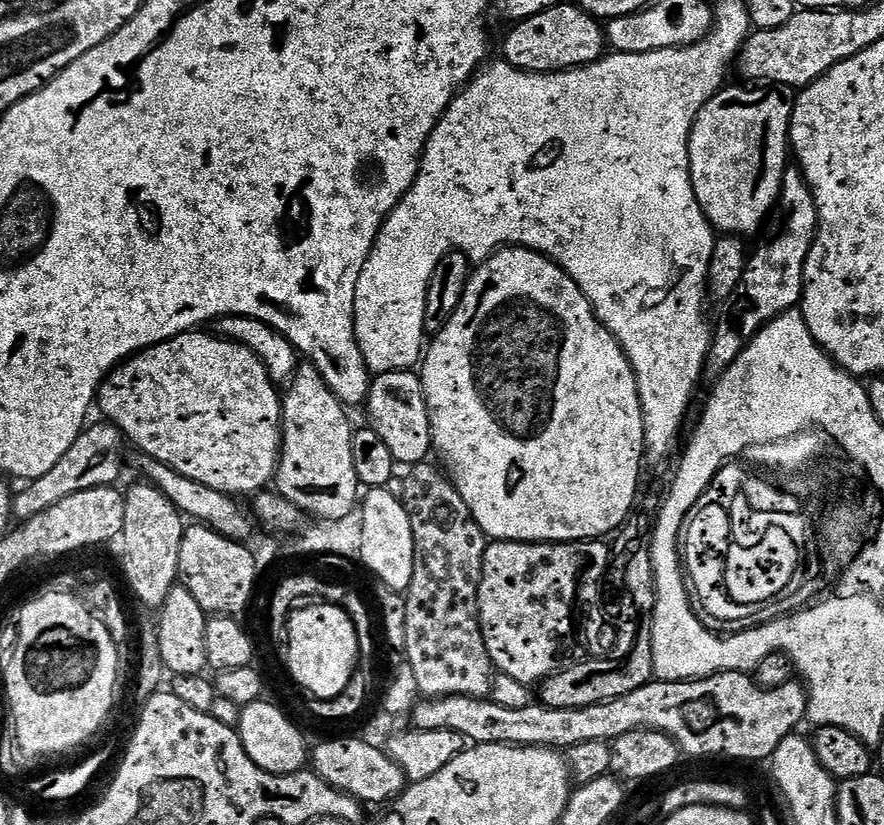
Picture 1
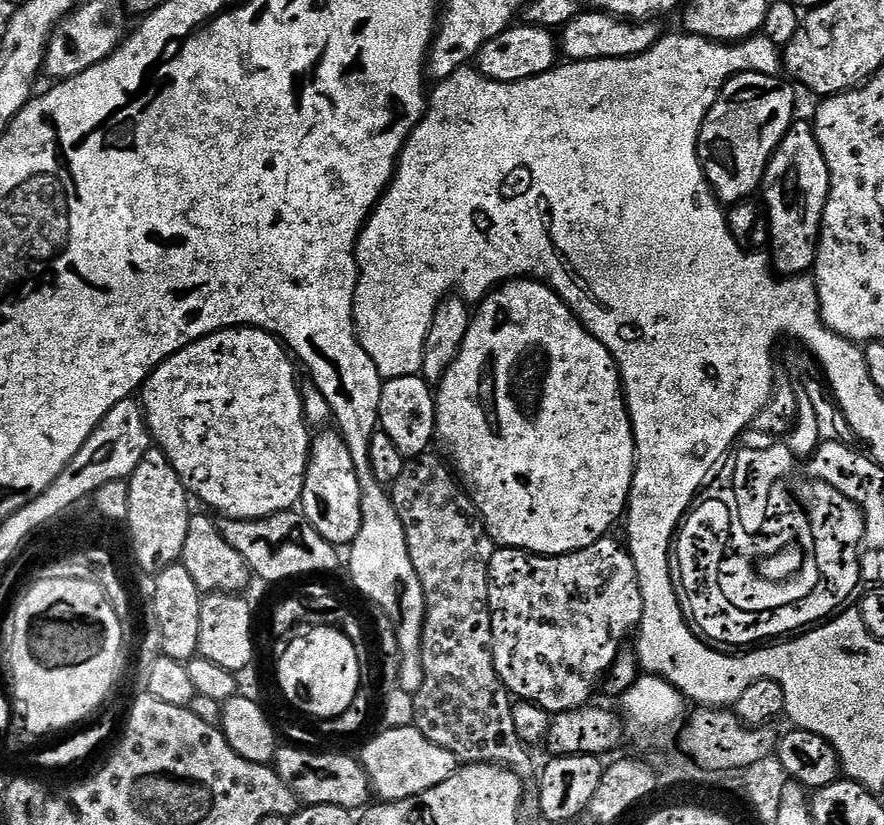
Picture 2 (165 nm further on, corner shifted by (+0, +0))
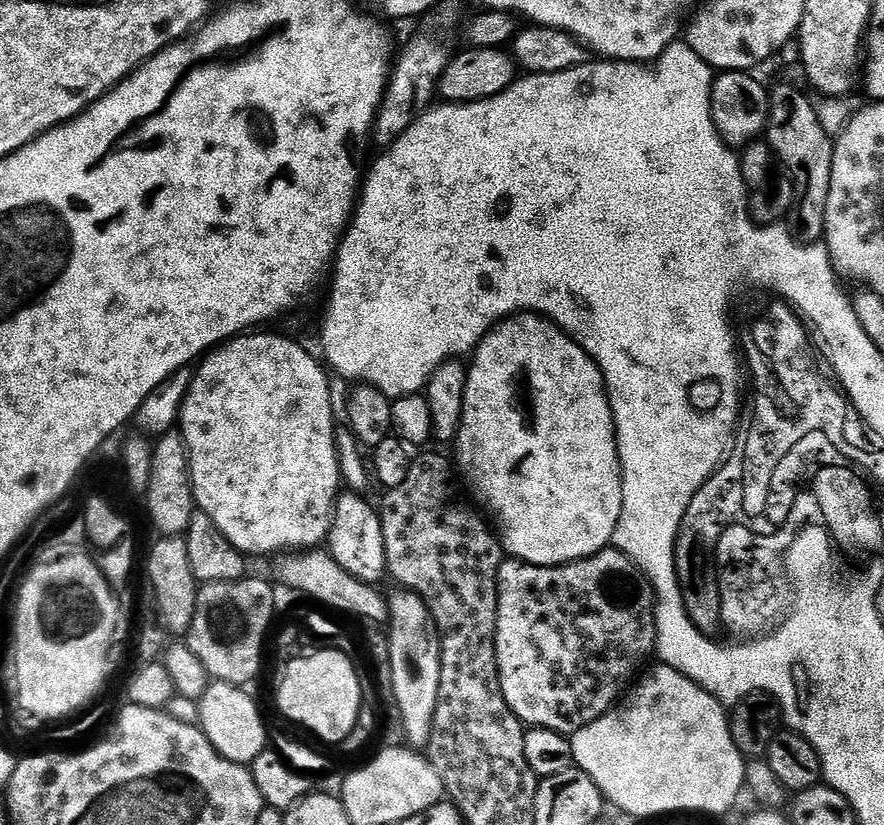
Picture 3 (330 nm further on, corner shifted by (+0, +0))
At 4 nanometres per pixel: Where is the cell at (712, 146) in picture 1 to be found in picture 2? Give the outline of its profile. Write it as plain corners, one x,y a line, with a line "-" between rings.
767,71
738,74
726,82
714,106
710,106
710,114
706,114
700,131
700,158
704,165
708,185
715,192
716,199
721,205
735,206
755,197
752,195
756,191
756,195
761,191
766,180
768,165
772,162
772,155
780,149
786,130
790,130
790,126
798,116
796,113
797,89
787,79
784,80
770,76

